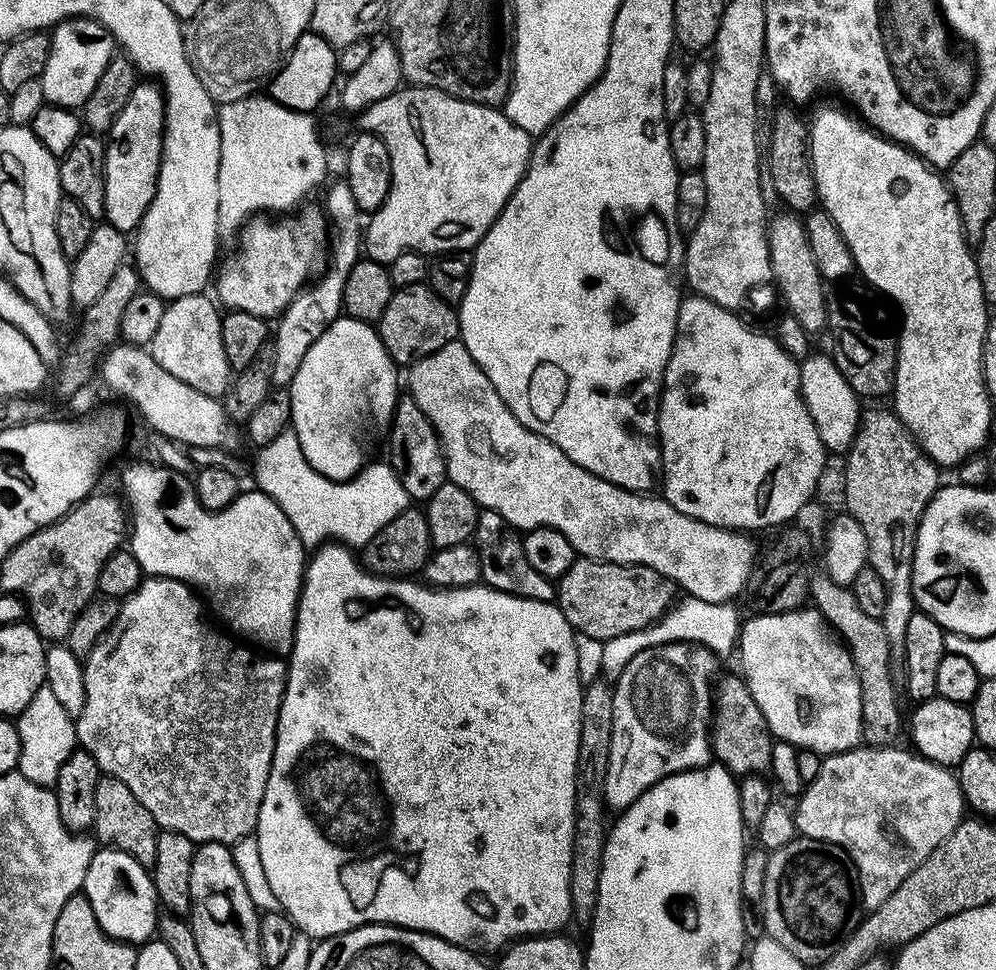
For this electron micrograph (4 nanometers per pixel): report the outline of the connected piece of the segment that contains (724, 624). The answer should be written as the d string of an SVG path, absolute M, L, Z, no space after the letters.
M684 598L673 603L668 613L655 624L642 630L634 630L626 634L618 634L618 638L603 641L600 652L600 668L605 677L615 678L622 674L632 658L647 648L657 648L659 644L690 644L708 649L717 657L723 658L728 651L735 649L740 635L742 616L736 613L736 604L711 604L701 600Z

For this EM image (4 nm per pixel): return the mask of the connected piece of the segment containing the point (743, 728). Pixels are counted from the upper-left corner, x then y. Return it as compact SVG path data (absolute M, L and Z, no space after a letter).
M739 675L719 677L714 688L714 715L710 725L710 739L715 759L732 773L733 777L754 776L752 762L772 762L772 745L774 737L766 718L762 718L762 710L758 710L758 702L754 702L754 694L750 694L747 682Z

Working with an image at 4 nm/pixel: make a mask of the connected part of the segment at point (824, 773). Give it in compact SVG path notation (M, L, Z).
M857 746L851 748L849 752L833 752L825 755L820 762L818 778L807 781L804 791L798 797L800 805L795 805L794 808L796 831L800 836L808 836L811 840L824 840L827 844L836 844L839 848L845 848L848 851L848 856L856 870L863 903L869 909L874 909L882 902L886 902L886 898L890 898L890 894L894 894L894 890L898 890L898 886L902 886L904 879L918 866L922 866L922 862L926 862L926 858L930 858L930 854L934 854L937 846L946 842L946 838L950 838L950 834L954 834L954 830L966 816L964 796L960 792L960 782L955 775L945 765L936 764L932 760L925 760L919 754L908 752L903 752L900 746L889 746L887 748Z

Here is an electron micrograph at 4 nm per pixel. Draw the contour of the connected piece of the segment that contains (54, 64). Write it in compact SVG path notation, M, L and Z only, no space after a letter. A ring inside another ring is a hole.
M99 31L96 32L80 32L77 36L64 32L61 36L51 37L50 54L46 58L42 74L38 77L42 94L49 105L76 110L86 102L86 98L94 90L102 70L110 59L109 41Z

